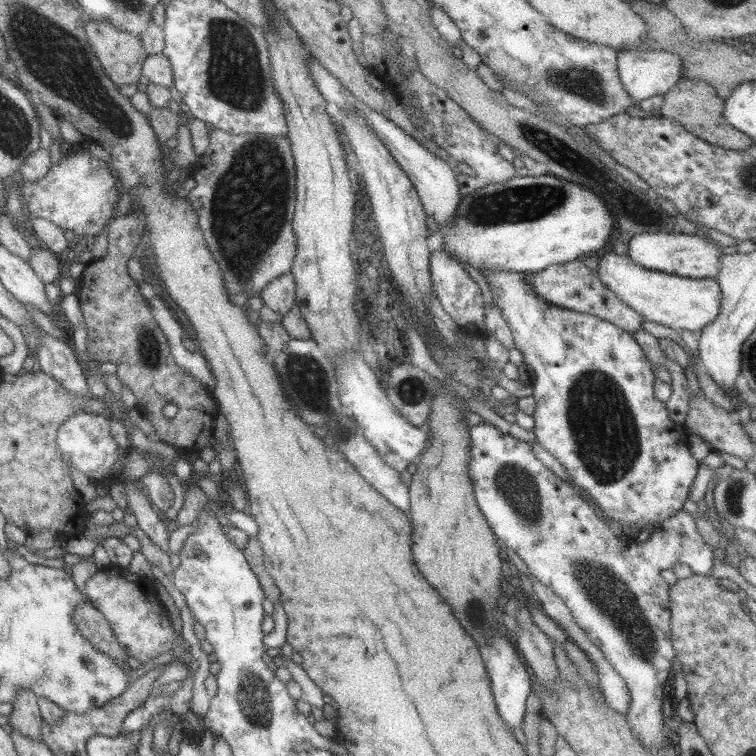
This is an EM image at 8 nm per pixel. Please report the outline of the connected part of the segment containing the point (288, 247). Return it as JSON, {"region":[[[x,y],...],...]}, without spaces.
{"region":[[[215,128],[209,131],[210,144],[209,147],[199,156],[195,168],[190,172],[190,175],[195,179],[196,186],[189,188],[184,197],[193,206],[199,218],[199,227],[202,229],[207,247],[219,264],[221,275],[224,279],[225,287],[229,295],[246,294],[249,298],[253,296],[261,296],[261,292],[268,286],[275,278],[291,272],[292,265],[296,256],[297,242],[296,235],[293,231],[292,221],[295,215],[295,204],[297,199],[296,186],[296,167],[295,158],[291,149],[291,142],[288,138],[281,136],[266,136],[265,134],[230,134]]]}

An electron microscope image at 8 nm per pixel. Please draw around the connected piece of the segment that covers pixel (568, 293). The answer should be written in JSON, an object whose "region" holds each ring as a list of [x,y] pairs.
{"region":[[[579,259],[556,263],[544,268],[540,272],[525,273],[525,282],[529,288],[544,301],[557,305],[560,308],[574,310],[582,314],[592,314],[597,318],[610,322],[622,330],[632,333],[636,330],[644,330],[642,324],[646,321],[632,311],[625,302],[616,296],[598,277],[590,266]]]}

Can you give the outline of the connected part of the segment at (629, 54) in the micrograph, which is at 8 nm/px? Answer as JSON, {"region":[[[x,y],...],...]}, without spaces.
{"region":[[[643,48],[617,52],[617,69],[622,86],[636,104],[651,96],[665,95],[684,77],[684,68],[681,64],[681,58],[670,51]]]}

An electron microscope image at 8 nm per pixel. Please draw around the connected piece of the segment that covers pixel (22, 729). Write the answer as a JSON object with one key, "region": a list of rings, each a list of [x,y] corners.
{"region":[[[21,688],[17,701],[9,714],[9,726],[26,738],[41,740],[43,718],[39,709],[38,698],[33,690]]]}

